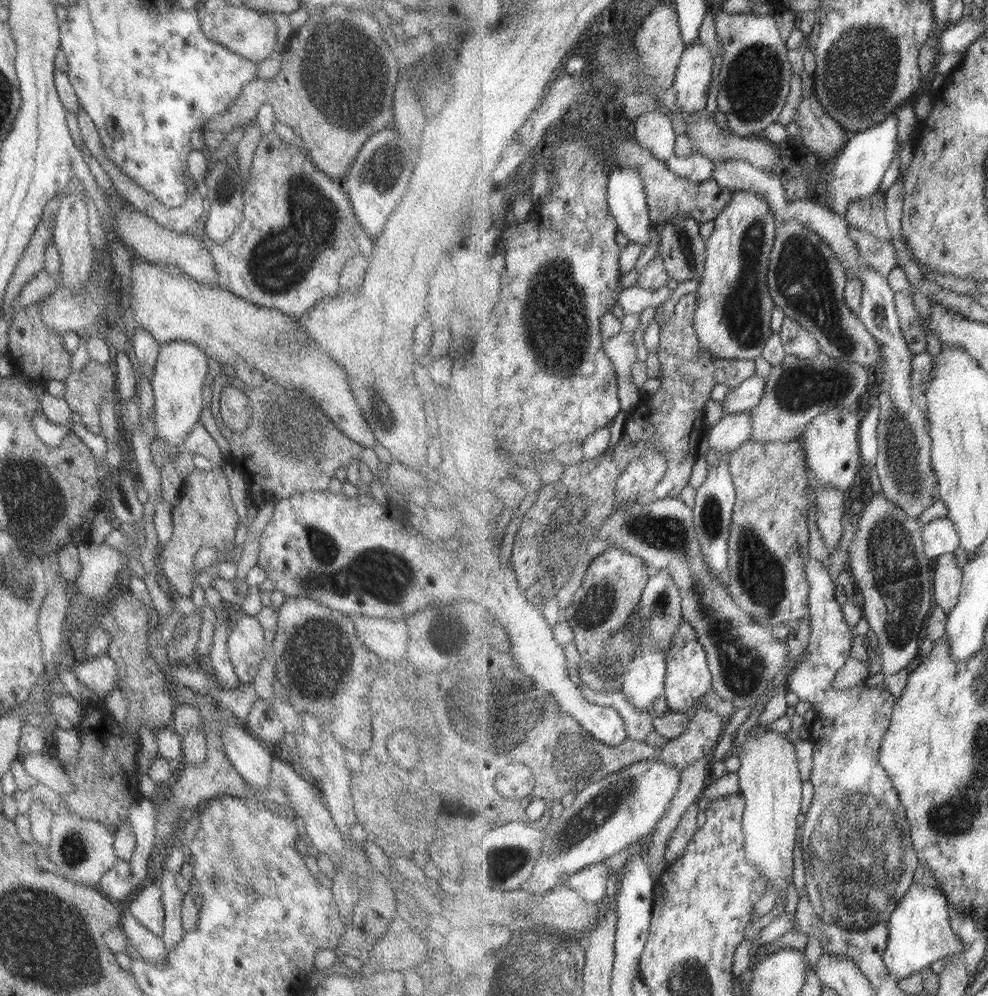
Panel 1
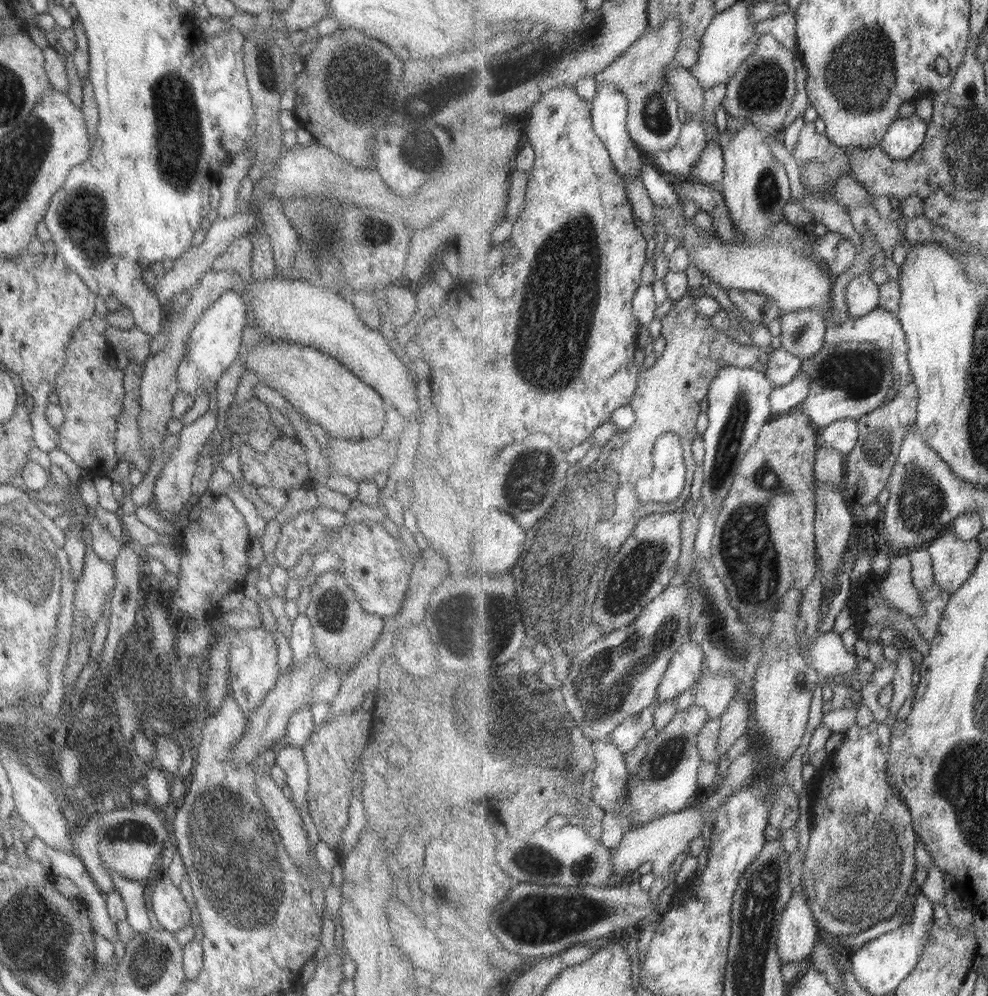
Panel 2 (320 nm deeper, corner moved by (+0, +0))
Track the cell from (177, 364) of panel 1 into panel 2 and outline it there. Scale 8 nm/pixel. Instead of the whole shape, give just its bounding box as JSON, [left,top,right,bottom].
[176,291,248,398]

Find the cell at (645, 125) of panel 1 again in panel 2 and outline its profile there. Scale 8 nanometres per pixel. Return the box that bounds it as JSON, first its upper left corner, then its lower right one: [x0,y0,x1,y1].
[594,20,685,158]

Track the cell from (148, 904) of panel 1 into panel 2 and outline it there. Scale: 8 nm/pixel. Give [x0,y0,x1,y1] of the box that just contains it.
[149,876,190,934]

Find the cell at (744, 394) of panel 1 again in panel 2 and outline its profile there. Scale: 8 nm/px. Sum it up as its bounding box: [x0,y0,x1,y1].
[766,347,804,387]

